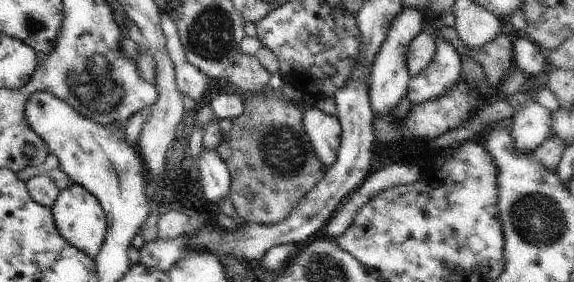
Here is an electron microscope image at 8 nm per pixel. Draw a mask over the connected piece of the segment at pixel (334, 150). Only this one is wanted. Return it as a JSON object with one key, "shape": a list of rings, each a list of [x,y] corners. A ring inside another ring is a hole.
{"shape":[[[313,106],[303,114],[305,134],[326,169],[335,164],[341,143],[342,127],[337,116],[329,116]]]}

